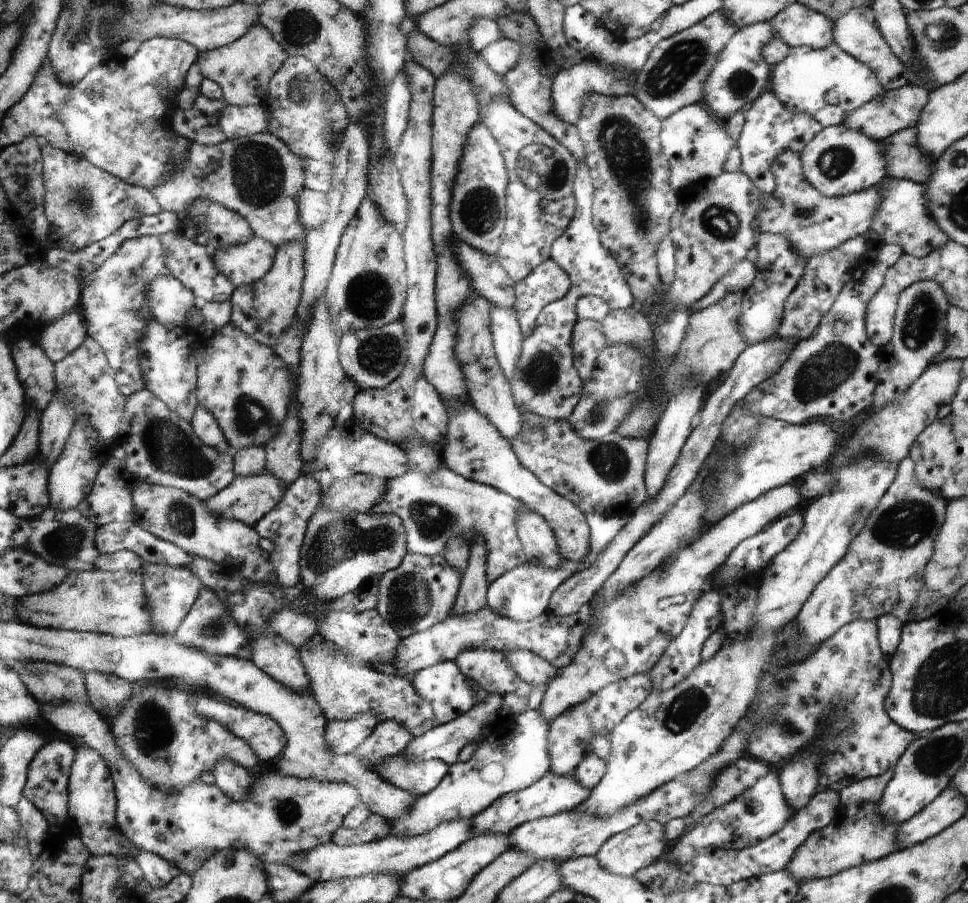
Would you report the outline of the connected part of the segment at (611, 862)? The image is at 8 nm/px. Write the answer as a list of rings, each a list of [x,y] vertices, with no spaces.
[[[656,820],[642,821],[636,826],[613,835],[597,852],[596,857],[602,868],[608,872],[612,872],[616,876],[632,878],[641,868],[649,867],[661,857],[666,856],[670,845],[670,840],[665,833],[665,825],[661,825]]]

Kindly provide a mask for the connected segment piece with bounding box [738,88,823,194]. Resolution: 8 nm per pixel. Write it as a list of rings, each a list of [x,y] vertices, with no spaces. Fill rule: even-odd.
[[[768,88],[764,90],[750,108],[744,114],[746,124],[743,124],[740,136],[738,137],[738,150],[742,154],[742,166],[739,170],[750,177],[754,185],[762,188],[762,192],[772,194],[776,188],[774,176],[772,176],[771,166],[778,154],[784,150],[801,153],[806,145],[823,129],[823,126],[808,114],[792,114],[790,110],[784,108],[784,104],[778,100],[776,94]]]

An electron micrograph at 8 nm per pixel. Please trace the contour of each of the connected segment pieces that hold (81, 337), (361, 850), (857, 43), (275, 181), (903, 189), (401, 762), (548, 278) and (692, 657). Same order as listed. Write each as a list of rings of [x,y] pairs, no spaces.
[[[81,309],[56,322],[51,322],[42,332],[40,342],[55,363],[73,355],[90,337],[86,316]]]
[[[472,819],[444,822],[438,828],[430,830],[430,832],[424,832],[420,836],[388,834],[380,840],[359,845],[342,846],[331,840],[329,843],[321,844],[320,847],[296,856],[290,864],[290,868],[308,876],[313,885],[330,882],[331,880],[342,880],[342,878],[354,878],[355,876],[378,876],[378,874],[383,874],[384,876],[402,877],[410,871],[437,861],[441,856],[464,844],[472,837],[473,825],[471,823]]]
[[[859,6],[846,12],[834,21],[834,43],[836,43],[844,52],[869,65],[877,74],[886,91],[898,90],[905,87],[910,82],[911,74],[905,67],[905,64],[890,48],[889,42],[882,36],[881,30],[877,26],[877,20],[873,9],[869,6]]]
[[[272,134],[231,138],[218,146],[192,141],[184,170],[170,182],[149,188],[164,211],[184,212],[198,200],[210,200],[239,212],[250,224],[254,235],[274,248],[304,240],[307,230],[298,218],[298,193],[305,189],[305,170],[300,157]]]
[[[888,177],[888,180],[884,179],[882,190],[884,190],[882,204],[874,216],[871,230],[876,232],[885,243],[900,246],[904,253],[914,258],[924,258],[934,248],[948,242],[949,237],[946,236],[946,232],[938,228],[938,224],[930,214],[930,200],[928,200],[925,185],[906,179]]]
[[[402,755],[386,759],[378,773],[394,786],[412,792],[414,796],[428,795],[440,786],[448,774],[449,764],[440,759],[410,760]]]
[[[552,260],[540,264],[522,282],[516,284],[518,304],[514,308],[518,312],[521,331],[526,332],[526,336],[532,334],[534,322],[542,308],[548,302],[562,298],[568,292],[568,288],[570,288],[568,276]]]
[[[707,588],[701,598],[694,604],[693,611],[690,612],[686,626],[682,628],[681,635],[674,639],[662,658],[658,660],[656,666],[649,672],[649,678],[653,680],[653,688],[658,690],[670,690],[678,682],[682,682],[690,672],[694,672],[701,663],[701,650],[710,634],[714,634],[717,628],[722,625],[722,612],[720,612],[720,590],[718,588]]]

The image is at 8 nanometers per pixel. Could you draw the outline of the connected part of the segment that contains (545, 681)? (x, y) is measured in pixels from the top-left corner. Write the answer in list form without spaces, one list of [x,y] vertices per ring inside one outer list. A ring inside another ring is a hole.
[[[508,650],[503,654],[514,674],[534,687],[548,686],[561,671],[533,652]]]

